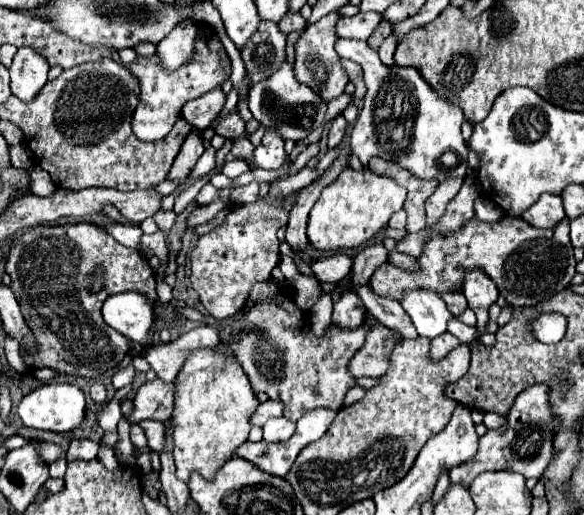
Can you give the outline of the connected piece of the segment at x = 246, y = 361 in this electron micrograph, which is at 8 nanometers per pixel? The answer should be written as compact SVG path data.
M272 279L254 285L240 321L240 327L246 331L240 339L230 341L252 389L256 393L264 391L274 401L282 401L284 417L290 421L298 421L304 413L316 407L332 411L342 409L348 389L356 385L356 379L348 371L348 363L356 349L364 343L370 325L364 323L354 331L330 325L324 337L316 337L310 329L310 317L306 311L290 315L272 301L270 283Z

